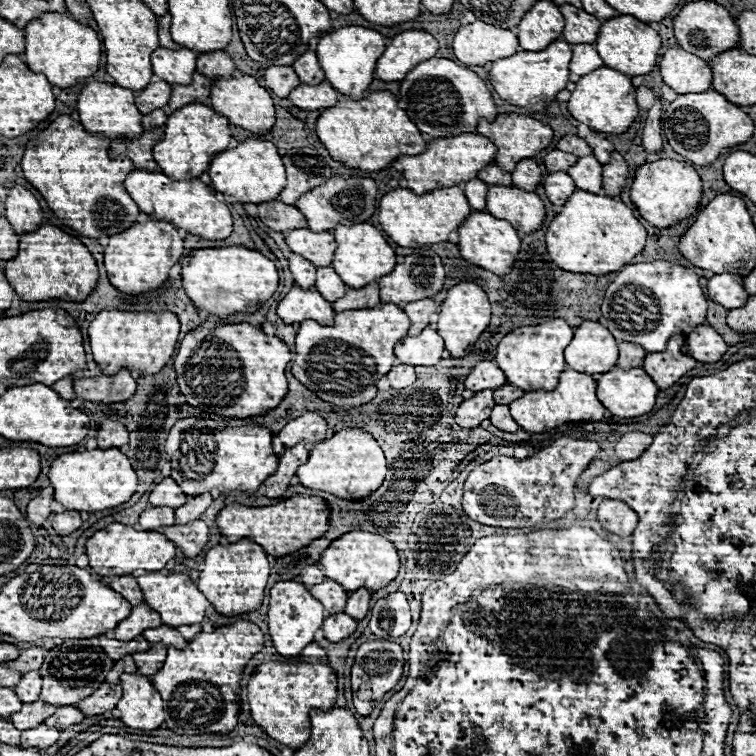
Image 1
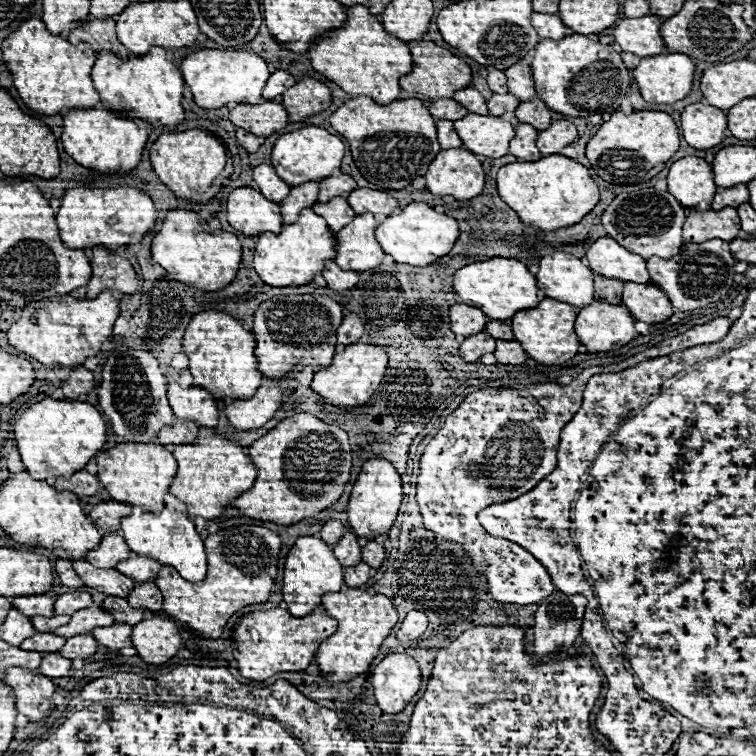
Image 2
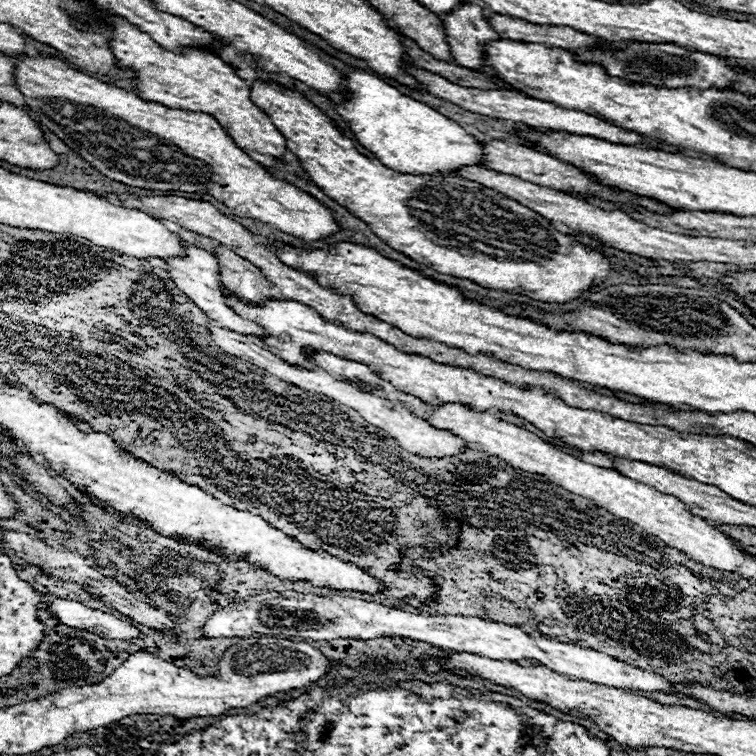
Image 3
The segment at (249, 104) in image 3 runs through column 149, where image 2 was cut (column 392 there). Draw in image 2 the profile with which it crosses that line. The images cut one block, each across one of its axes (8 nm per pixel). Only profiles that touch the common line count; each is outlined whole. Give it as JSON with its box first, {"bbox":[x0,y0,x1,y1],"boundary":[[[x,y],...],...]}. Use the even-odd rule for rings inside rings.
{"bbox":[308,4,412,104],"boundary":[[[362,4],[346,8],[346,22],[342,28],[332,28],[314,38],[308,46],[308,58],[316,72],[336,82],[344,92],[370,96],[378,104],[390,104],[398,98],[398,80],[410,70],[412,64],[408,44],[396,36],[390,36],[380,20]]]}

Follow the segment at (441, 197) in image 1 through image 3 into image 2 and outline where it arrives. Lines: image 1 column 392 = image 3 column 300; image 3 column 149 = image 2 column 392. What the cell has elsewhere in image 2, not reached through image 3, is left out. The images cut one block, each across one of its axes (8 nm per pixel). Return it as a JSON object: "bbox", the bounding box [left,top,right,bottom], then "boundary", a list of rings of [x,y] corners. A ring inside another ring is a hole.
{"bbox":[330,96,442,190],"boundary":[[[358,96],[344,102],[330,116],[330,124],[348,140],[352,158],[362,176],[370,184],[388,190],[402,190],[410,186],[414,178],[424,176],[434,156],[442,150],[436,140],[436,122],[418,98],[394,100],[380,106],[368,96]]]}

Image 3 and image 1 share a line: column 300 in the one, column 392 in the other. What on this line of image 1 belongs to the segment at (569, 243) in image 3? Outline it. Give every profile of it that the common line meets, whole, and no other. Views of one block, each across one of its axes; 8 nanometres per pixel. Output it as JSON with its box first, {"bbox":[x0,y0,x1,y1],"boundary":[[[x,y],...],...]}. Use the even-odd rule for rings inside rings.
{"bbox":[316,90,426,174],"boundary":[[[388,90],[368,94],[362,100],[340,96],[334,108],[326,108],[326,112],[322,110],[316,122],[316,134],[334,160],[342,162],[344,168],[356,168],[366,174],[388,168],[404,154],[416,156],[426,152],[422,132],[414,122],[410,122],[406,112],[398,108],[396,98]],[[414,144],[418,144],[418,150],[408,150]]]}

